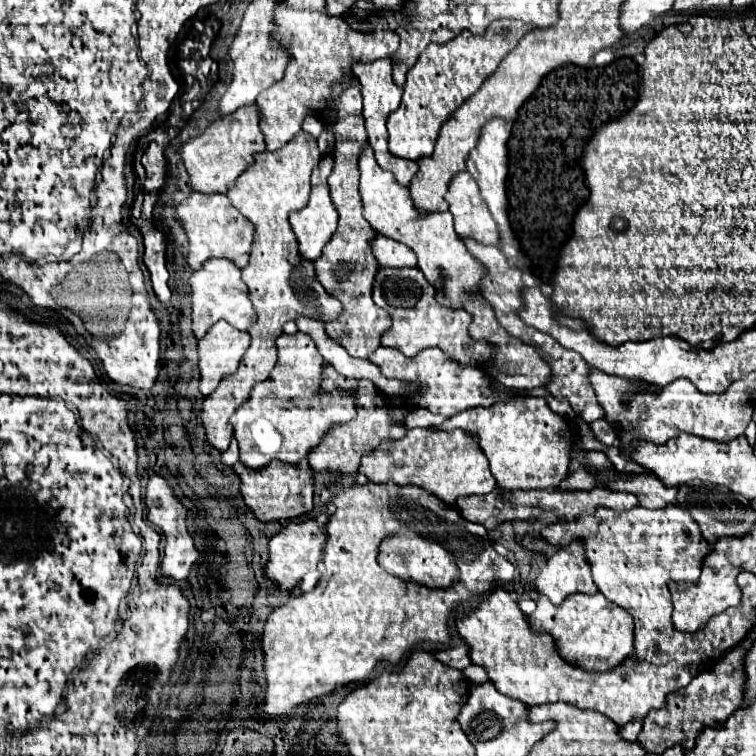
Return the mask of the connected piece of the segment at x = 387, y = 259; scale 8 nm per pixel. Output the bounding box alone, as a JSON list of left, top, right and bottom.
[374,237,416,267]

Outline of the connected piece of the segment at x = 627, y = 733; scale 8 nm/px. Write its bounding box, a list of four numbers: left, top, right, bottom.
[620,719,642,741]

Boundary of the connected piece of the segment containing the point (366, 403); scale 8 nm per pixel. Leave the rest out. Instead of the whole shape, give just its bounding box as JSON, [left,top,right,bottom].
[308,365,408,475]

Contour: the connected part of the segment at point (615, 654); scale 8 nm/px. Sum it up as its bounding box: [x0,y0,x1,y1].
[530,593,634,671]

